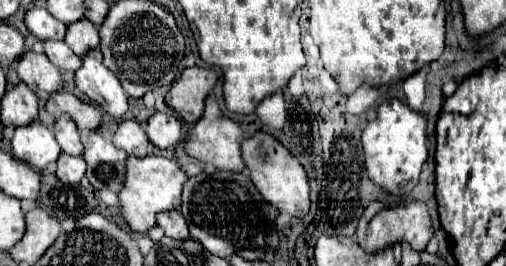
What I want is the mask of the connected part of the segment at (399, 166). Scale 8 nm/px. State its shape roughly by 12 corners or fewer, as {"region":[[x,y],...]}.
{"region":[[392,97],[362,131],[368,177],[414,189],[428,159],[426,115]]}

